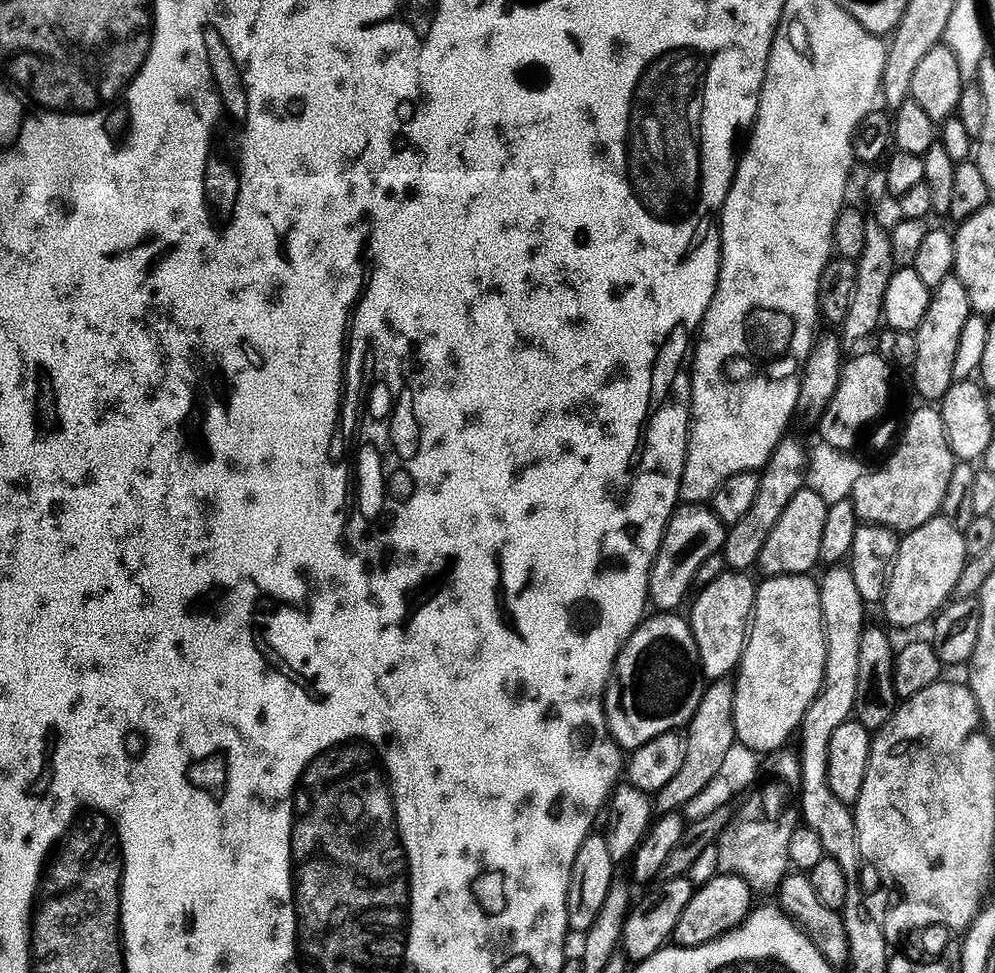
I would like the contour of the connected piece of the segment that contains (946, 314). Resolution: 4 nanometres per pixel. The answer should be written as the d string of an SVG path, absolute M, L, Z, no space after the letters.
M955 274L946 277L932 293L930 310L922 318L922 326L914 334L916 337L916 357L910 369L912 380L916 383L916 392L924 402L943 401L954 383L954 357L958 354L958 341L962 338L962 329L974 315L972 303L965 287Z

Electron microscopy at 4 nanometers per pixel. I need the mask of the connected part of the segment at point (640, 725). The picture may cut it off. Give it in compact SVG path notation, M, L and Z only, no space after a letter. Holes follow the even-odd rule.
M656 614L656 617L645 619L641 623L640 627L636 629L636 633L631 636L630 639L624 644L624 648L618 654L616 664L612 667L612 675L608 677L608 687L604 689L604 717L608 720L608 731L613 740L620 745L624 750L635 750L646 746L646 742L650 742L654 738L659 736L667 736L677 731L676 727L687 726L694 714L698 710L700 700L704 696L704 690L706 687L706 677L699 669L700 655L698 654L698 646L696 645L696 639L692 637L692 625L687 619L684 620L680 617L680 614ZM668 668L692 668L689 672L671 672Z

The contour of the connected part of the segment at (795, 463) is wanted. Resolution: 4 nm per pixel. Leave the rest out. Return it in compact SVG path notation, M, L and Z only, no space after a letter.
M785 438L774 450L774 454L768 459L768 463L762 469L760 476L760 489L758 498L754 498L754 507L750 514L742 518L742 522L731 525L728 528L728 537L722 549L722 557L729 564L731 571L736 574L744 574L755 569L760 562L762 546L766 546L766 538L770 538L770 530L778 526L778 518L782 518L782 510L790 506L790 498L798 494L805 487L805 473L808 471L809 453L796 440Z

